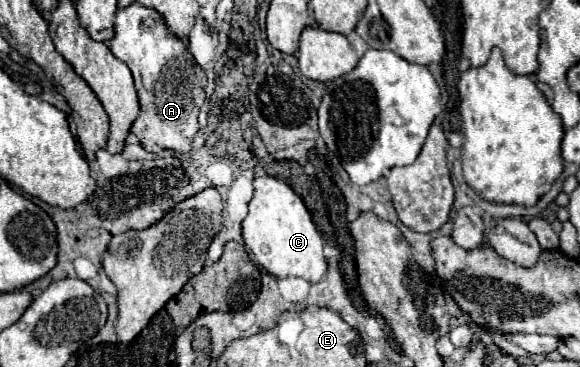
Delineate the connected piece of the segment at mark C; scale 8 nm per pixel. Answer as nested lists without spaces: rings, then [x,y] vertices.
[[[264,176],[254,180],[254,198],[250,200],[250,210],[248,216],[242,222],[242,236],[248,246],[248,250],[254,254],[254,262],[260,264],[264,270],[268,270],[276,278],[286,278],[286,276],[298,276],[308,282],[320,282],[322,276],[326,274],[326,258],[324,258],[324,240],[316,224],[312,222],[312,216],[302,202],[302,198],[282,180],[274,176]]]

